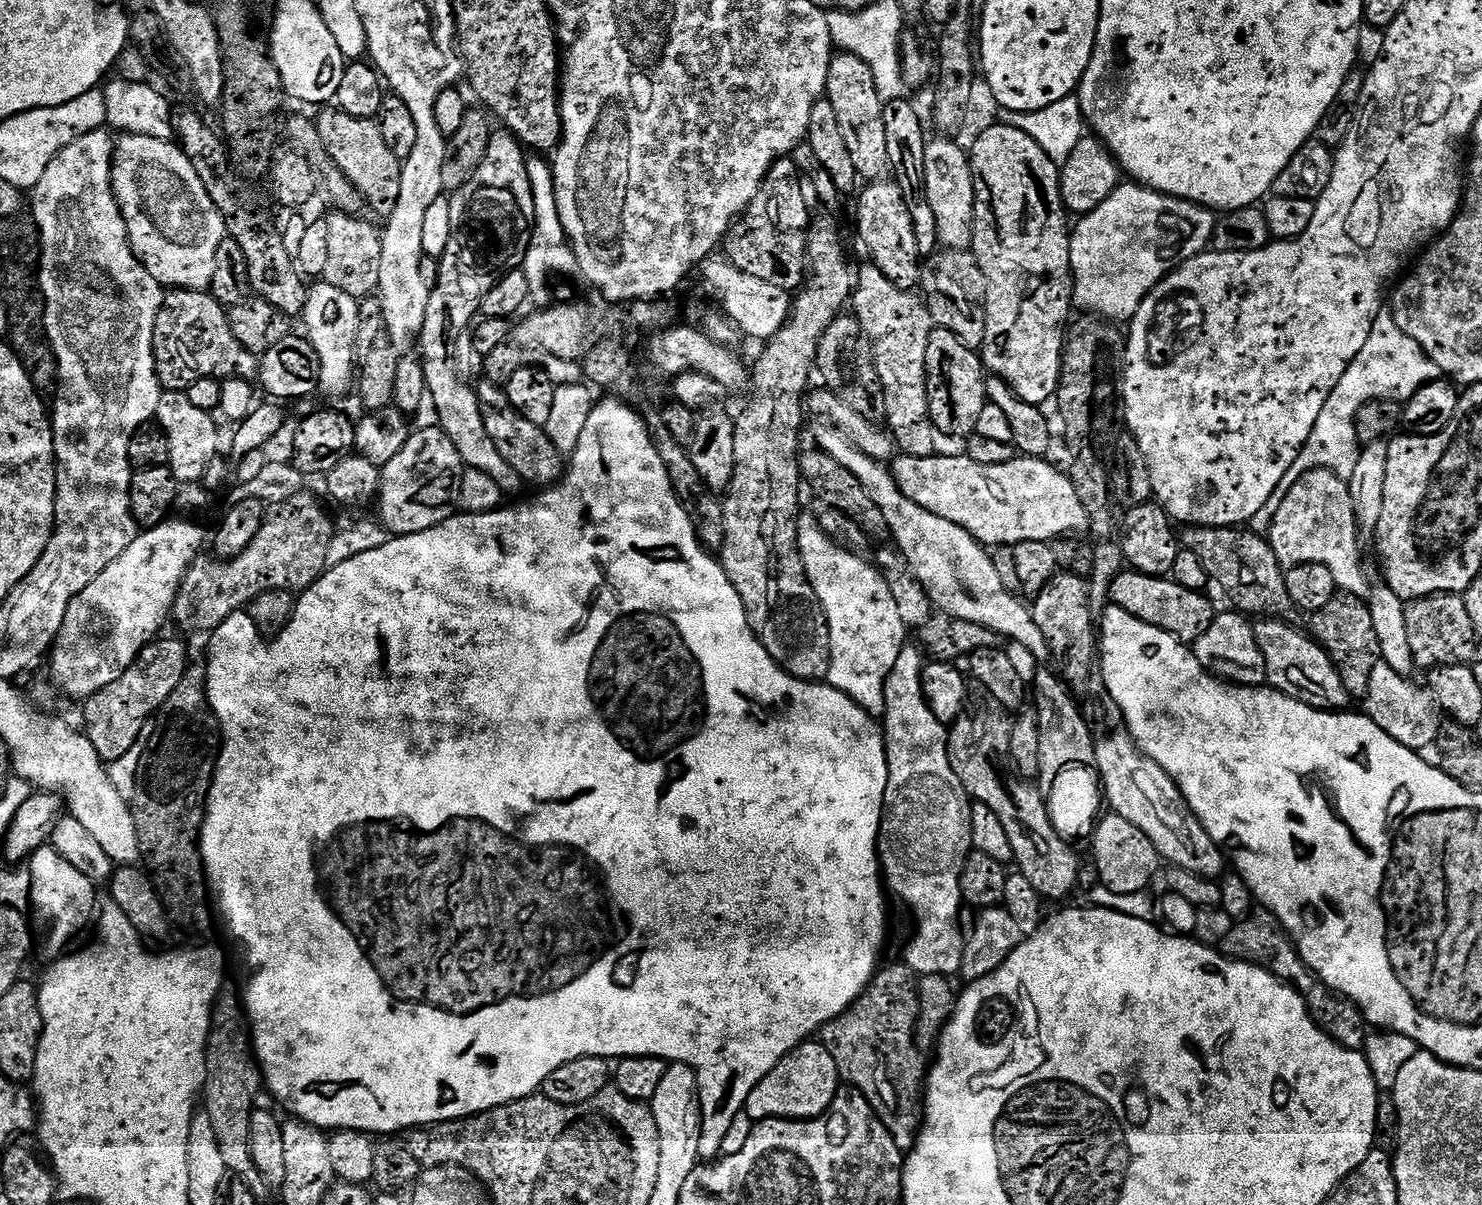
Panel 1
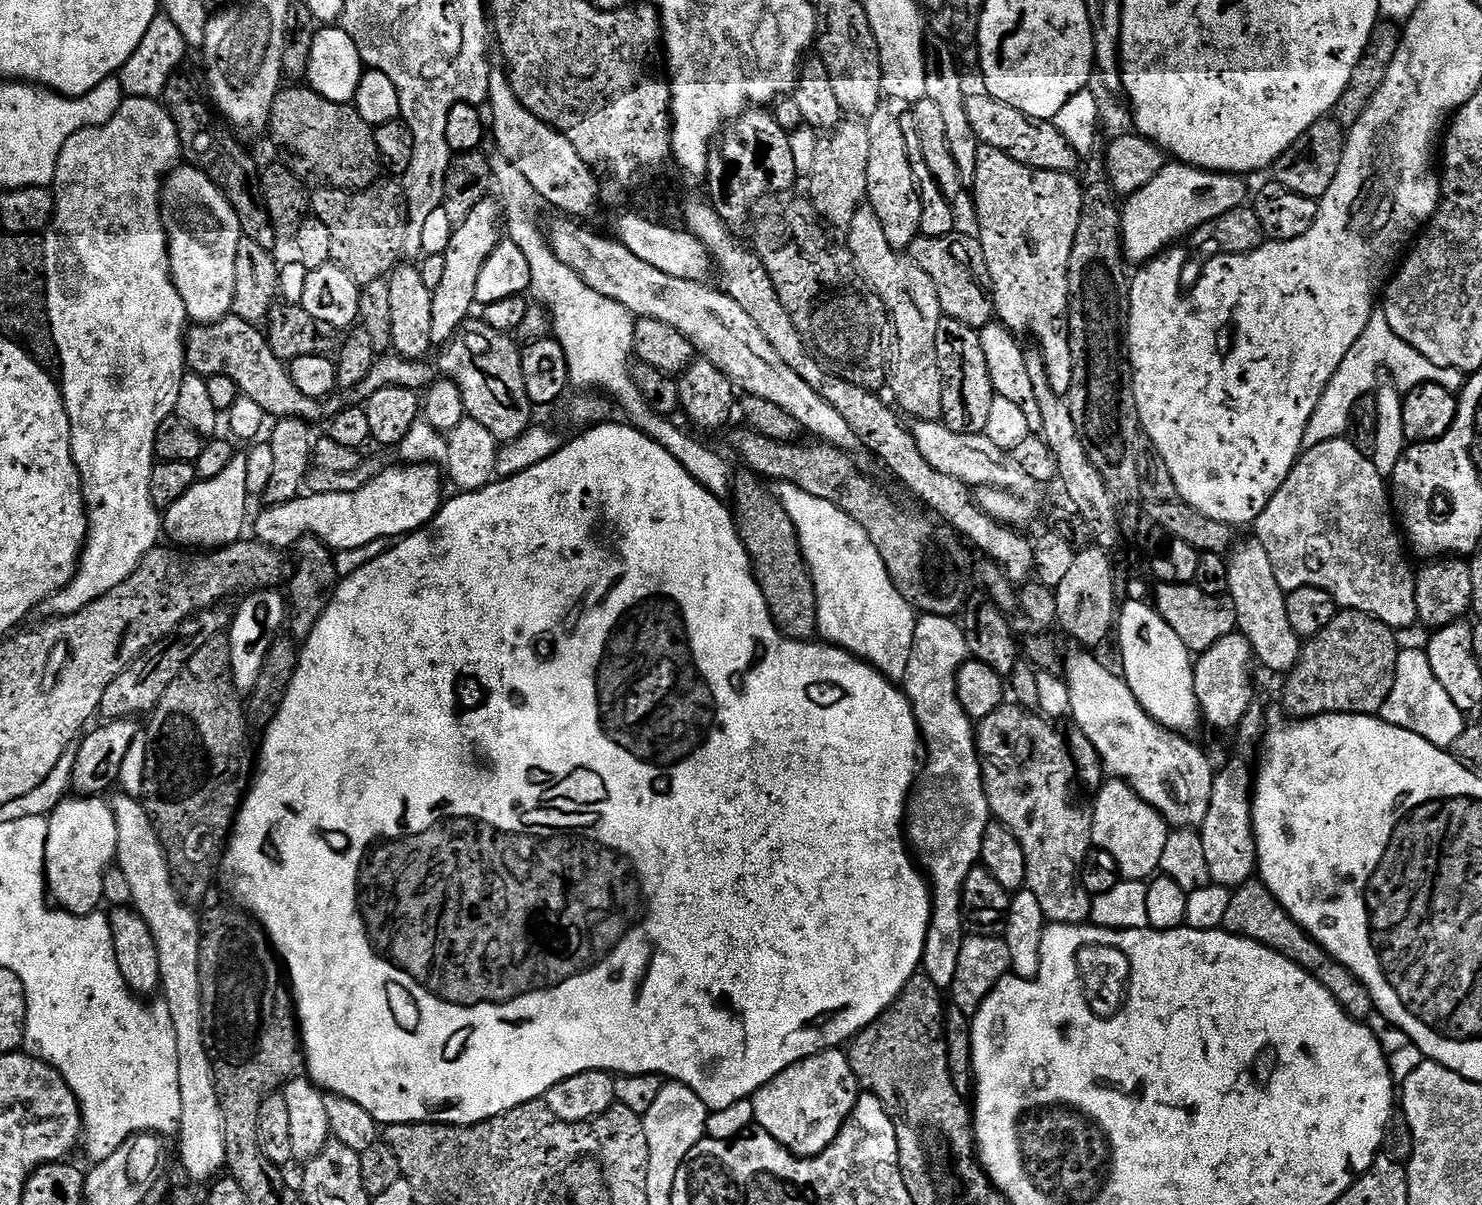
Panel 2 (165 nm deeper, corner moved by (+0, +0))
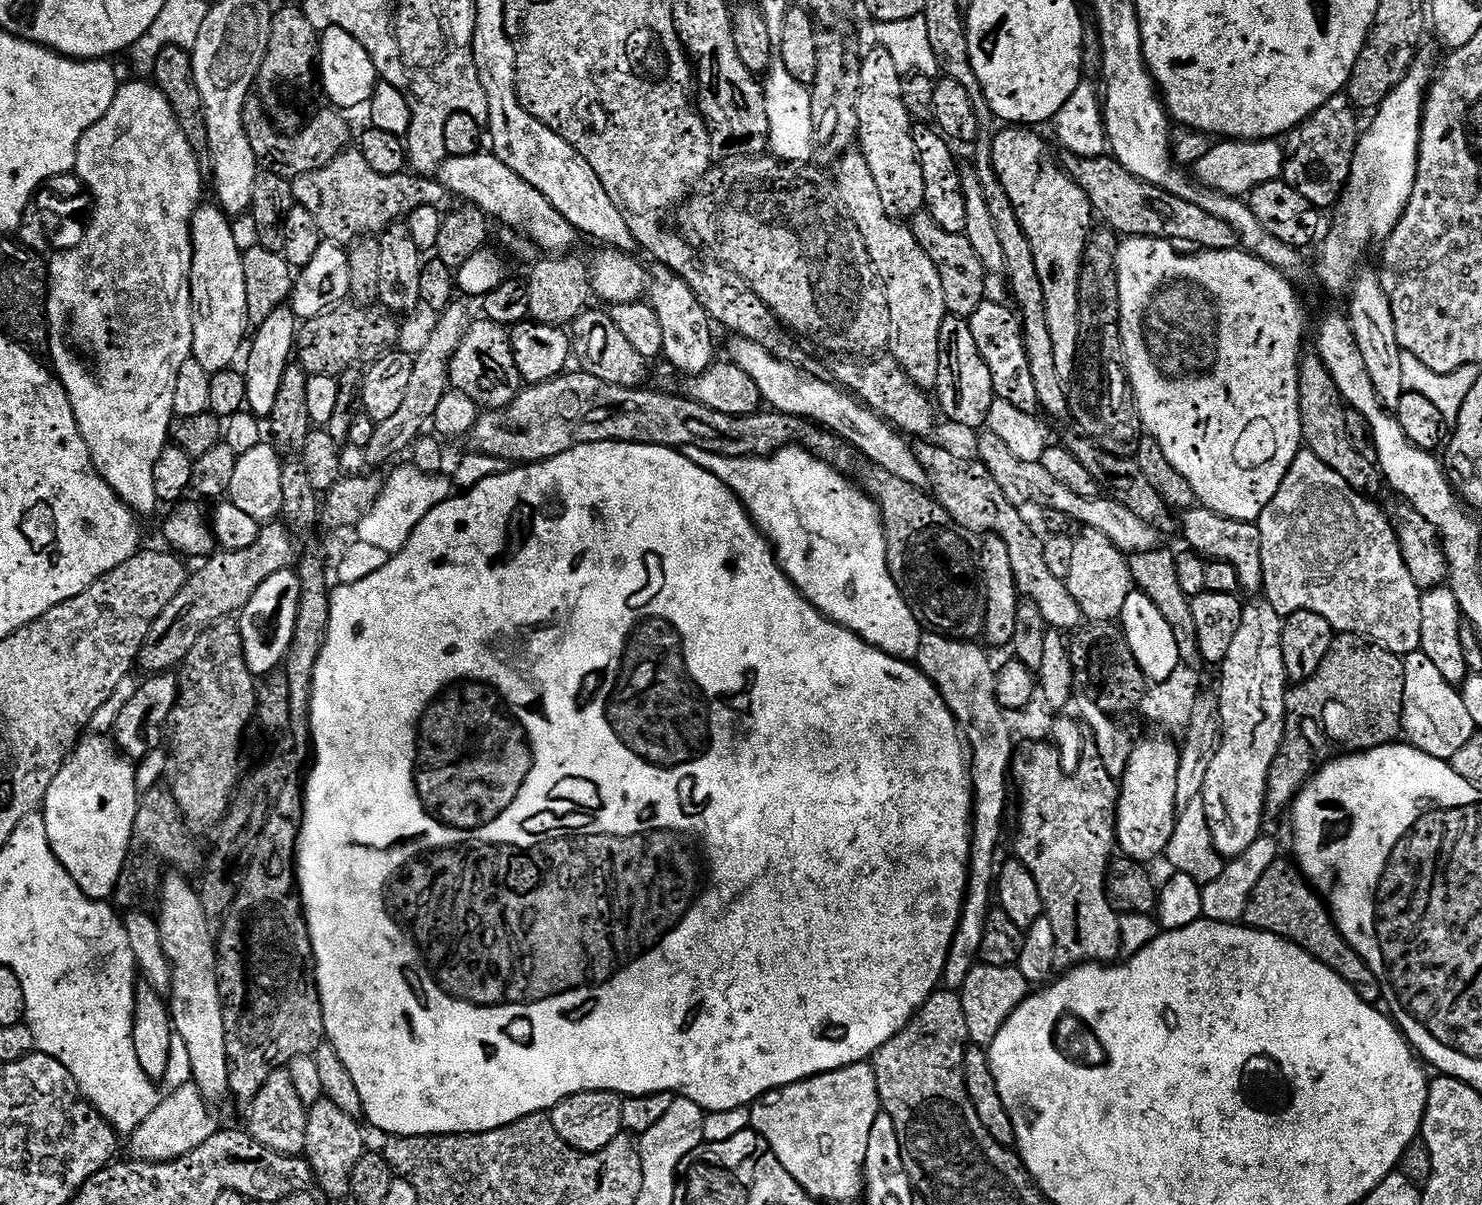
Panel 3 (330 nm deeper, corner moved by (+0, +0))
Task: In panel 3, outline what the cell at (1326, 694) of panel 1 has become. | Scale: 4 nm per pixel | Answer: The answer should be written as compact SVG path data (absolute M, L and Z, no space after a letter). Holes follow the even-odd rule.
M1189 508L1182 516L1182 532L1189 549L1212 560L1225 560L1236 571L1236 580L1248 592L1259 593L1264 587L1262 574L1262 538L1255 523L1246 520L1231 520L1211 512L1209 508Z

